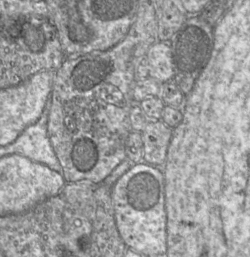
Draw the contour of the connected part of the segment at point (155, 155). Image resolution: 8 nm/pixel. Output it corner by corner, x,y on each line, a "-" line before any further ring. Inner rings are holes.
162,119
150,120
142,131
143,161
155,167
163,167
173,136
173,128

